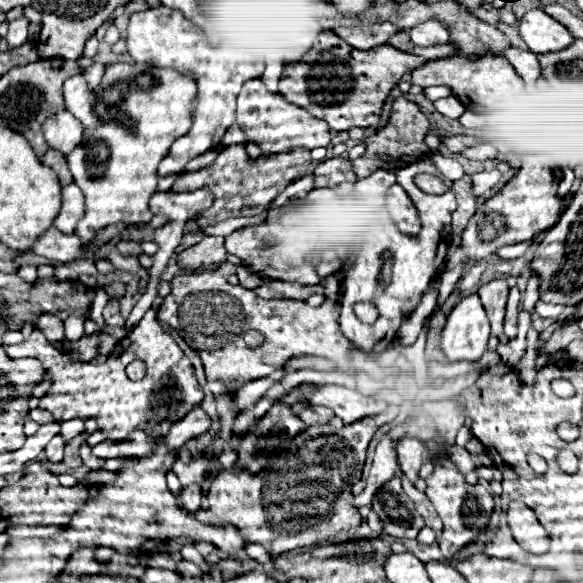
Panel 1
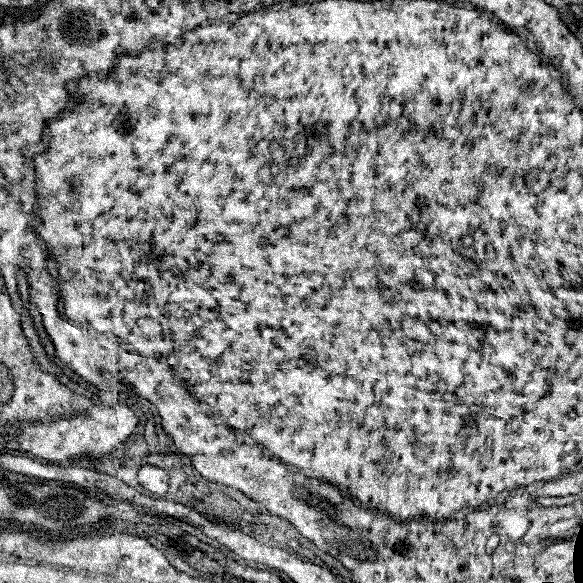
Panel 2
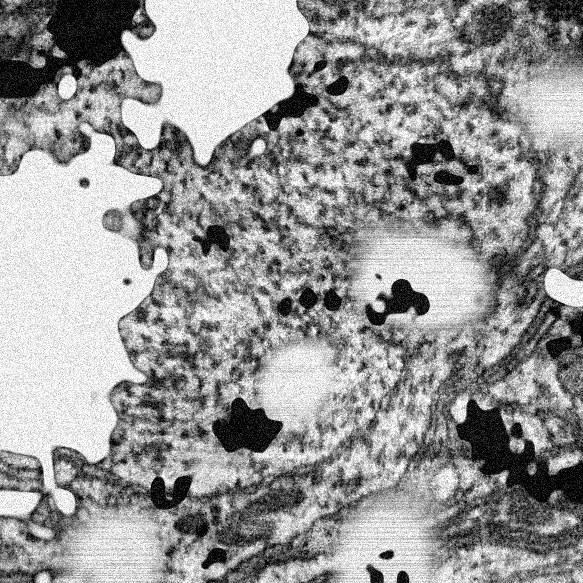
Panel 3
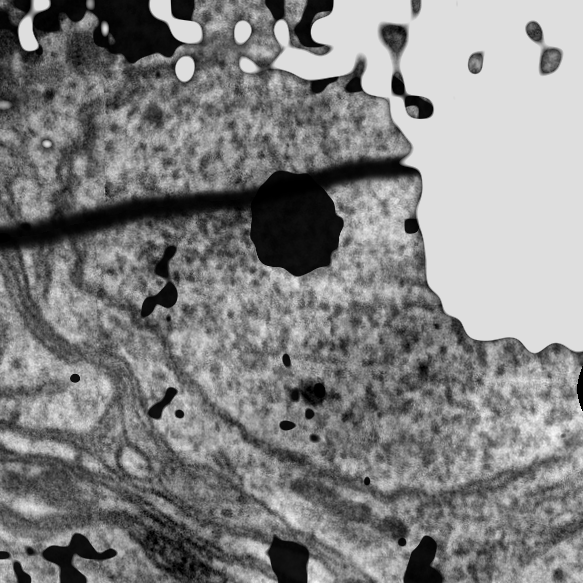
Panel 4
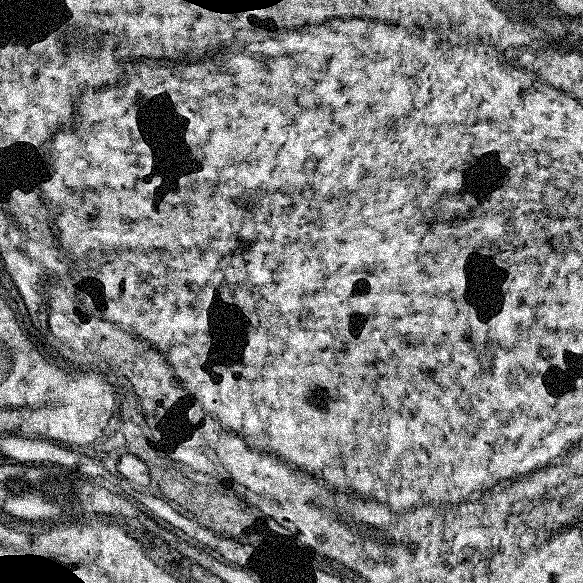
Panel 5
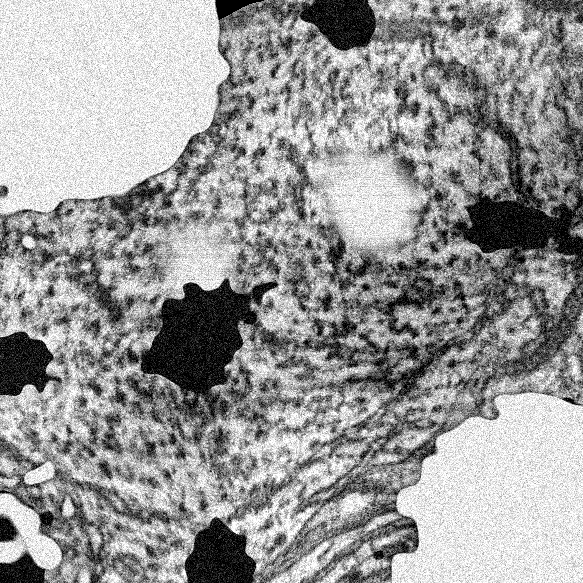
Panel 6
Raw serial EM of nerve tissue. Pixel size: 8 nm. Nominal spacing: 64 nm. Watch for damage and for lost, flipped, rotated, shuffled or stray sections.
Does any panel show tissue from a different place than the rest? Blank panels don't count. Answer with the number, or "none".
1

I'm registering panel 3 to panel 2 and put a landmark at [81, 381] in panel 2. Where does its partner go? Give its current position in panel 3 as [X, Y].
[496, 367]

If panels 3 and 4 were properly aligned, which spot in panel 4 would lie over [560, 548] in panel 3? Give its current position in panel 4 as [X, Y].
[21, 527]

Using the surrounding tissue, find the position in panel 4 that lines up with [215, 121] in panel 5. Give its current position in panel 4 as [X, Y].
[223, 131]

